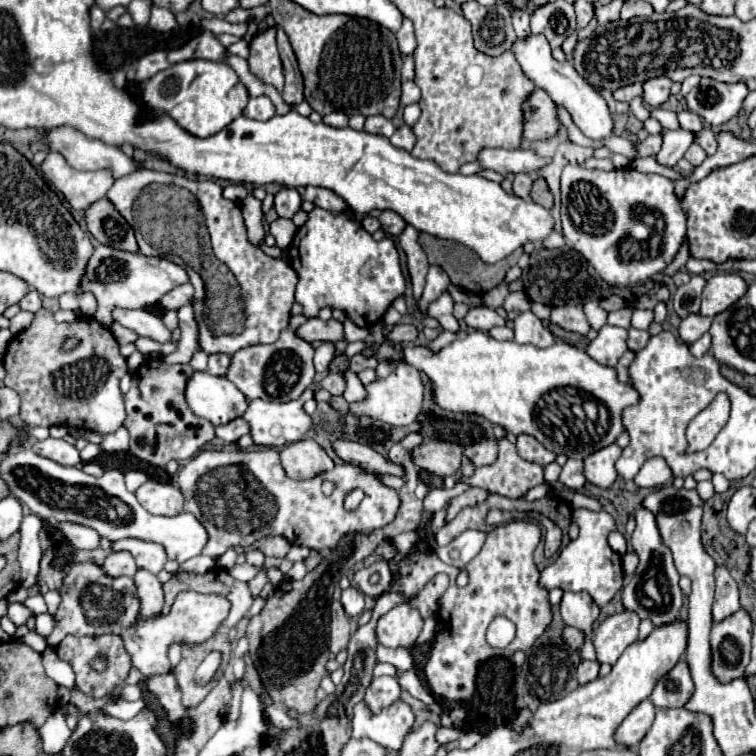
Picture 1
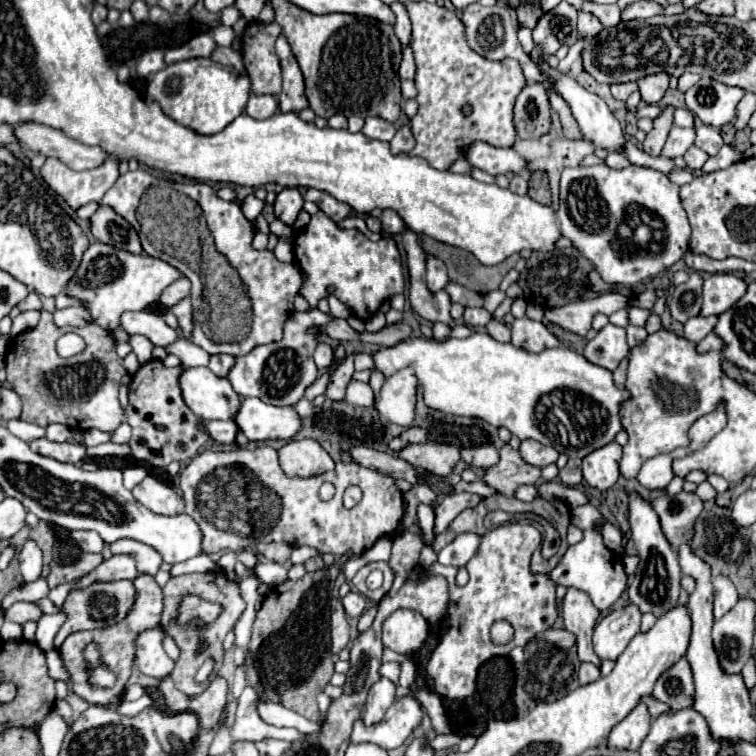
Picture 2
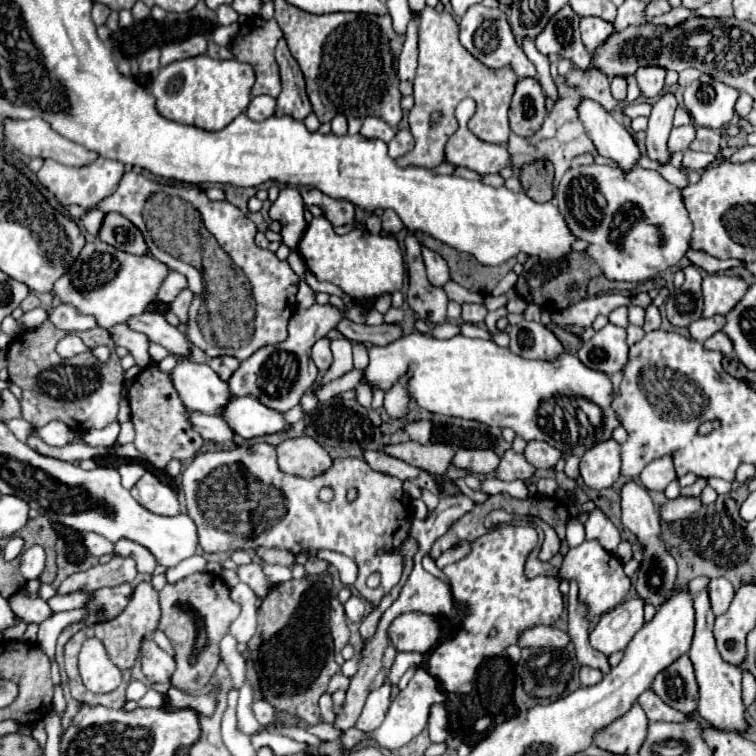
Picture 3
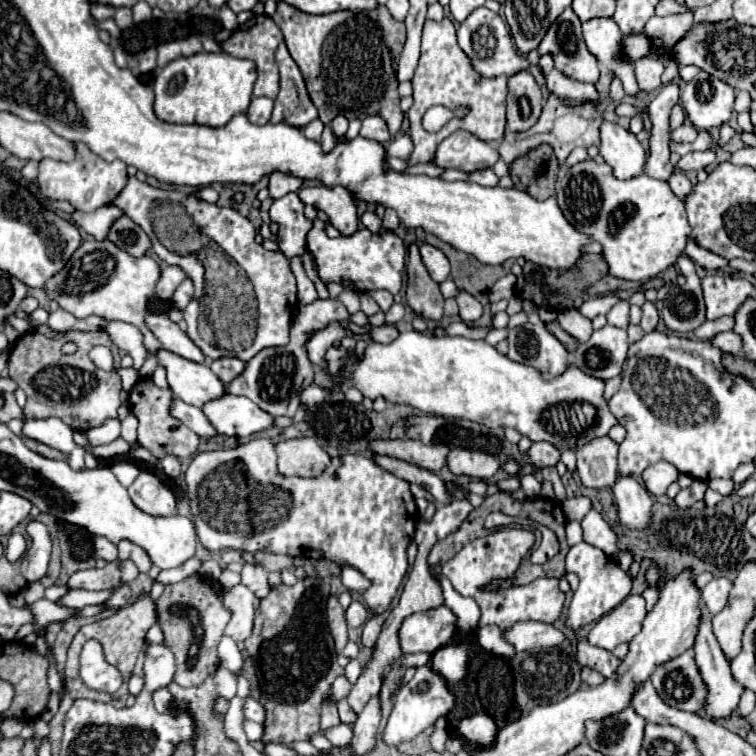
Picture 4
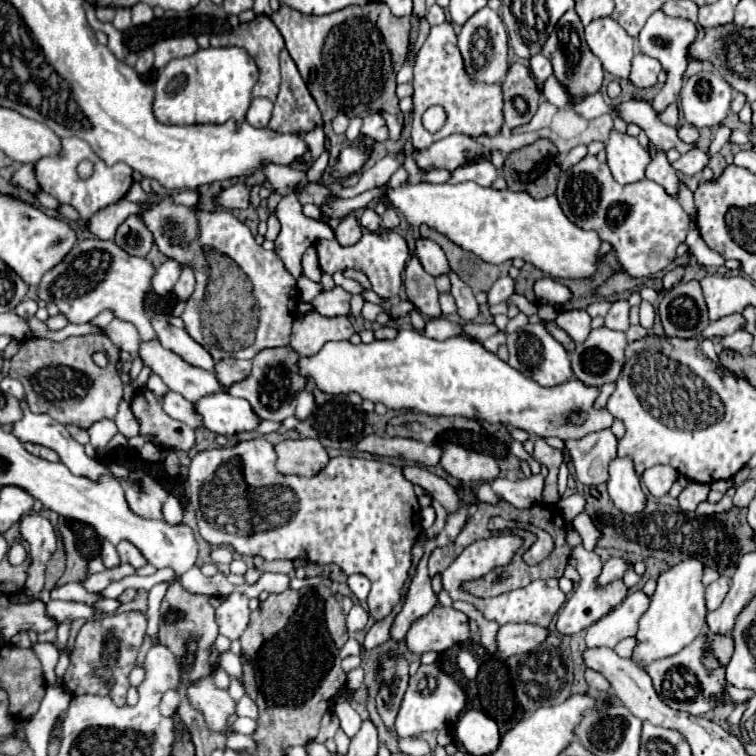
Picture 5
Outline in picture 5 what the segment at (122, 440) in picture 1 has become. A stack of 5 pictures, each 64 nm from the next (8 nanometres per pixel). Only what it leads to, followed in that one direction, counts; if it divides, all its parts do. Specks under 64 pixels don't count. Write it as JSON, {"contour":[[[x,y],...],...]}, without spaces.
{"contour":[[[122,400],[122,404],[120,404],[120,408],[118,408],[118,414],[116,414],[114,422],[116,422],[116,426],[118,426],[118,432],[120,432],[122,436],[126,436],[126,438],[134,438],[134,436],[140,434],[140,432],[138,432],[138,422],[136,422],[136,418],[134,418],[130,406],[128,406],[124,400]]]}

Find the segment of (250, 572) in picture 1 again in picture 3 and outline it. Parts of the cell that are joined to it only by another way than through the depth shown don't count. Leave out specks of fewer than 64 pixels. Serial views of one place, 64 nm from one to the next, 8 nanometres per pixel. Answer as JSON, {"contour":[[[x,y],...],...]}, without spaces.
{"contour":[[[264,564],[263,571],[272,585],[288,582],[292,578],[292,570],[288,566]]]}

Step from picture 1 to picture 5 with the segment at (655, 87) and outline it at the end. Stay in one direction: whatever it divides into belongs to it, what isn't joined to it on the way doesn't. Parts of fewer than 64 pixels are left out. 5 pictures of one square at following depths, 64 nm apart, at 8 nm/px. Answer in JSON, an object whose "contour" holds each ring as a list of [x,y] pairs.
{"contour":[[[636,54],[632,60],[632,70],[630,70],[630,82],[638,88],[650,88],[656,84],[656,76],[660,74],[660,62],[652,60],[650,56]]]}

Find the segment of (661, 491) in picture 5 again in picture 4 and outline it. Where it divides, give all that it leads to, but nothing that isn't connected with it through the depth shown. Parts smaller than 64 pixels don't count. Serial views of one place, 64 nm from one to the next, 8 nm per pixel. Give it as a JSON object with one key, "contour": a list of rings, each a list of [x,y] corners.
{"contour":[[[658,462],[658,464],[650,466],[650,468],[646,468],[642,478],[644,478],[644,484],[646,484],[650,494],[662,496],[662,494],[666,494],[668,486],[678,480],[678,474],[680,472],[676,472],[676,468],[672,468],[672,464]]]}

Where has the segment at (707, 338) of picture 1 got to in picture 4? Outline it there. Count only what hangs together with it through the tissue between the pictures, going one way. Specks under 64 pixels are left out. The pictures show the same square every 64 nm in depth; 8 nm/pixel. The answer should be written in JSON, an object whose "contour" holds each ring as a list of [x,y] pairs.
{"contour":[[[722,332],[720,336],[714,336],[710,342],[716,348],[720,348],[722,352],[730,352],[730,354],[736,354],[736,356],[744,354],[742,352],[742,336],[736,334],[736,332]]]}

